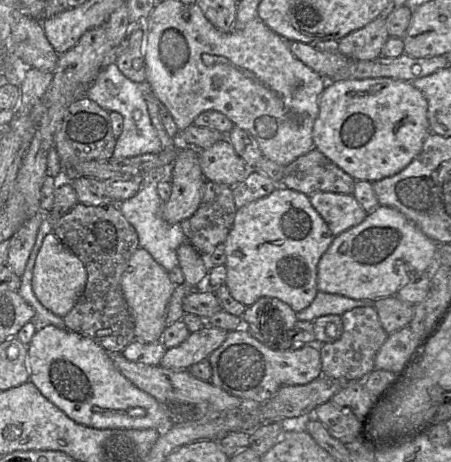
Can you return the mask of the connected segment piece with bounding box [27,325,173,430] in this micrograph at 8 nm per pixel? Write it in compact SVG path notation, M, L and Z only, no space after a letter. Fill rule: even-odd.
M53 325L39 326L33 335L31 341L27 345L27 358L29 367L29 381L33 383L38 390L61 411L63 411L70 419L78 424L95 428L95 429L158 429L163 430L173 425L169 423L168 413L163 405L161 405L153 396L138 389L132 384L115 366L110 354L99 344L89 337L68 330L67 328L57 328Z

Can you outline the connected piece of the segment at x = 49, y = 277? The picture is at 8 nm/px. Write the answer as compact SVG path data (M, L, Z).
M53 232L46 234L36 256L32 290L38 301L53 314L64 317L83 293L87 272L81 260Z

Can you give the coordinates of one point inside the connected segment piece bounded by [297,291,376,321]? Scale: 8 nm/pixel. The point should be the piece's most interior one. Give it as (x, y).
(324, 303)

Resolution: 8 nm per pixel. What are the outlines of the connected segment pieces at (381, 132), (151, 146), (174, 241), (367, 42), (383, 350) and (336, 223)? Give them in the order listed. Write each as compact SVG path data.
M388 77L328 81L319 98L319 113L313 125L314 148L356 181L374 183L399 173L421 152L424 140L432 133L427 109L425 96L409 81Z
M115 62L105 65L89 85L85 96L101 108L116 111L123 117L123 129L117 138L112 159L122 160L148 153L159 153L163 148L149 117L147 103L140 83L126 78Z
M143 177L141 188L131 198L117 204L125 219L133 226L137 235L139 247L149 252L152 258L167 272L178 266L177 248L186 241L179 223L169 224L162 217L163 201L158 195L154 178Z
M380 15L339 39L338 52L353 60L373 60L382 55L382 48L389 37L385 16Z
M409 326L388 335L376 355L375 370L385 370L393 375L403 375L406 365L414 356L414 349L419 338Z
M317 192L309 197L334 237L363 222L368 214L353 194Z

